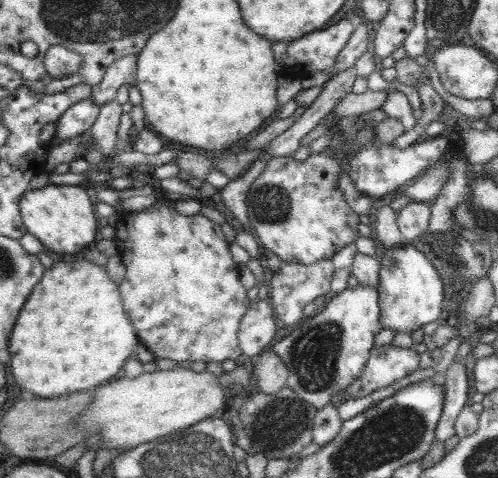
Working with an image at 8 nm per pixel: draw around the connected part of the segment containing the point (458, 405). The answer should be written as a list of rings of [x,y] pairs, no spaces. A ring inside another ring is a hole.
[[[462,362],[452,364],[444,376],[443,410],[435,429],[435,438],[444,442],[455,436],[455,421],[468,403],[468,372]]]

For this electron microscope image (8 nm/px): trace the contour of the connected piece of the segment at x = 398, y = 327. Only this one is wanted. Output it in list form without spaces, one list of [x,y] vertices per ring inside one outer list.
[[[398,244],[380,251],[379,284],[377,286],[380,324],[396,333],[411,333],[424,324],[436,322],[442,314],[444,288],[438,270],[410,244]]]

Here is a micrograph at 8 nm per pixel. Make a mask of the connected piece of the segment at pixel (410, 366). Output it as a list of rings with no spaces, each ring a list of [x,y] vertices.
[[[373,346],[362,375],[350,384],[345,399],[358,399],[376,390],[390,387],[420,367],[420,355],[414,347]]]

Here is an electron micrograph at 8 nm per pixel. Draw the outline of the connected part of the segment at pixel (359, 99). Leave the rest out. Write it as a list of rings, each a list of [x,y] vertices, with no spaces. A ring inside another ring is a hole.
[[[386,87],[380,90],[367,89],[361,94],[350,93],[344,96],[336,106],[334,106],[334,115],[338,117],[353,117],[376,108],[381,108],[386,102],[386,96],[395,90],[394,88]]]

